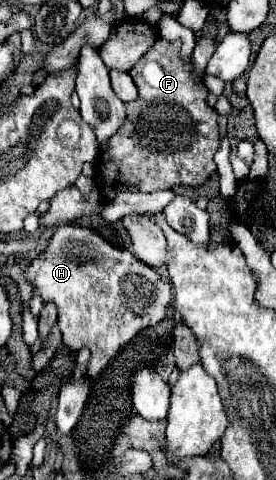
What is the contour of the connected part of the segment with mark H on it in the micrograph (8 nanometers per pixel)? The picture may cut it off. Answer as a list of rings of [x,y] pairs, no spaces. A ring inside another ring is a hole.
[[[73,224],[55,230],[47,250],[33,260],[25,274],[45,302],[57,304],[63,342],[73,350],[91,350],[89,378],[97,378],[137,332],[161,322],[173,302],[171,284],[157,270],[137,260],[129,250],[113,248],[89,228]]]

